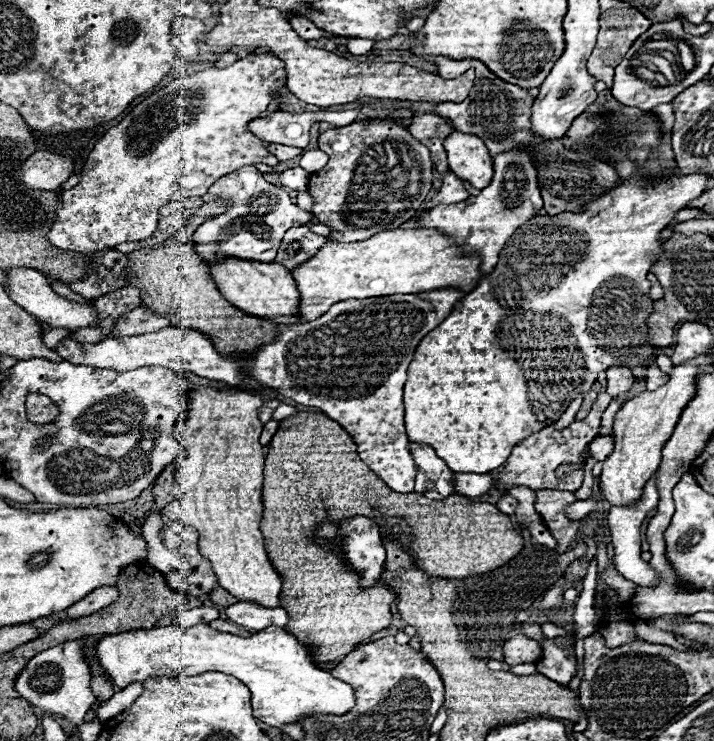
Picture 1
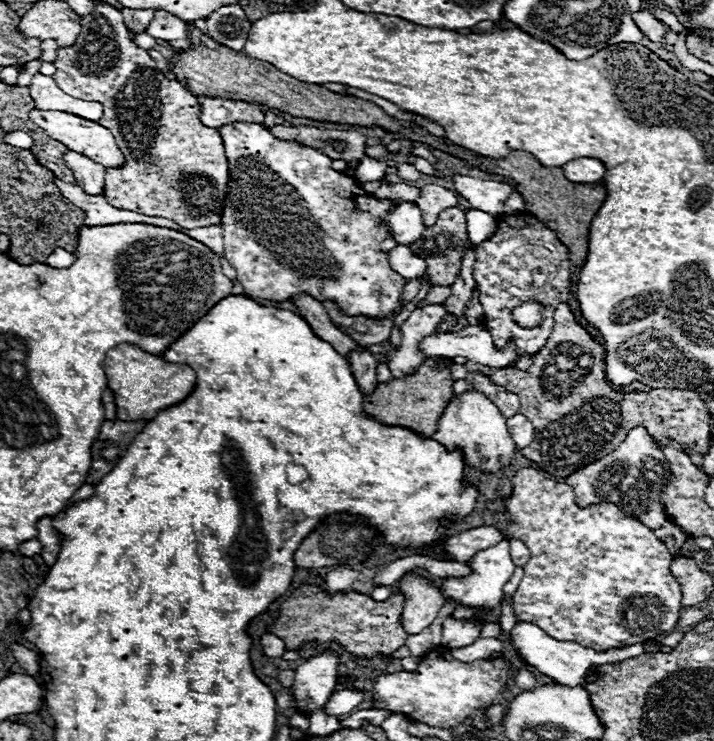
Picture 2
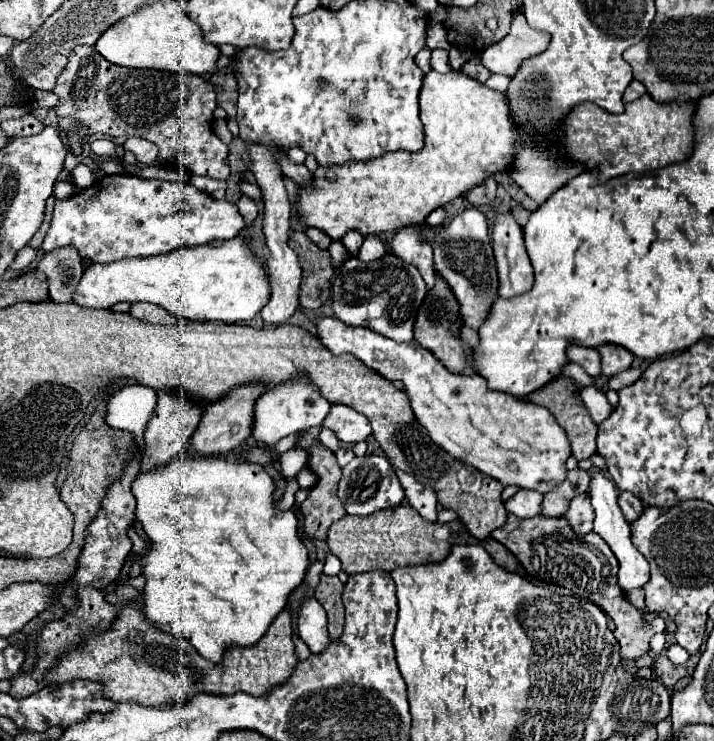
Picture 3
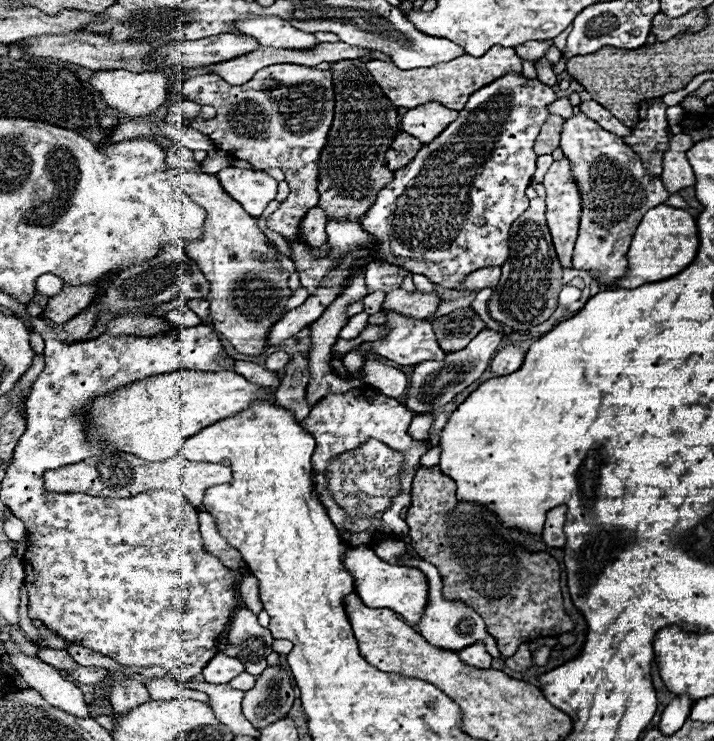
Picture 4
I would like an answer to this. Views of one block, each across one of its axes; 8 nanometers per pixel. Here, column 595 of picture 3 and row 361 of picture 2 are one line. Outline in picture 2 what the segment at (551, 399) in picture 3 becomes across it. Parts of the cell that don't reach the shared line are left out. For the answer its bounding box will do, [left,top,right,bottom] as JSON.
[364,358,454,436]

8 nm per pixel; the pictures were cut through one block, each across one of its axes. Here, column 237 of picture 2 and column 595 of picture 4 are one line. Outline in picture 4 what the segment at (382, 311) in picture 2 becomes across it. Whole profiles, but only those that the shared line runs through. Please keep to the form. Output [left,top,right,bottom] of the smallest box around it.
[560,112,670,284]

